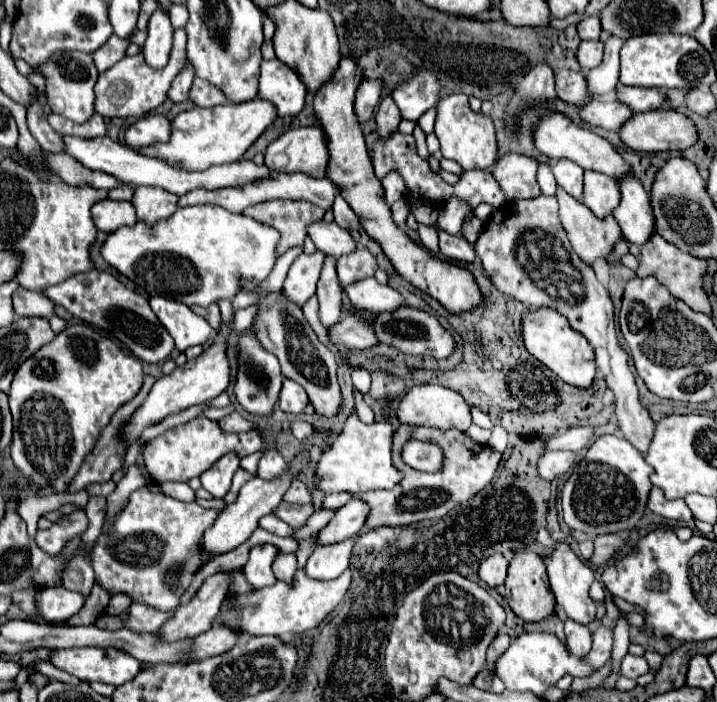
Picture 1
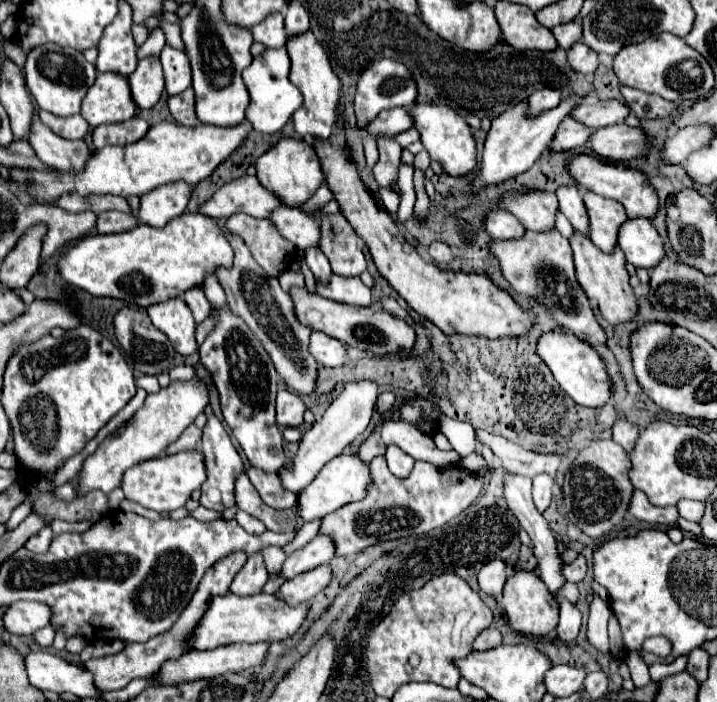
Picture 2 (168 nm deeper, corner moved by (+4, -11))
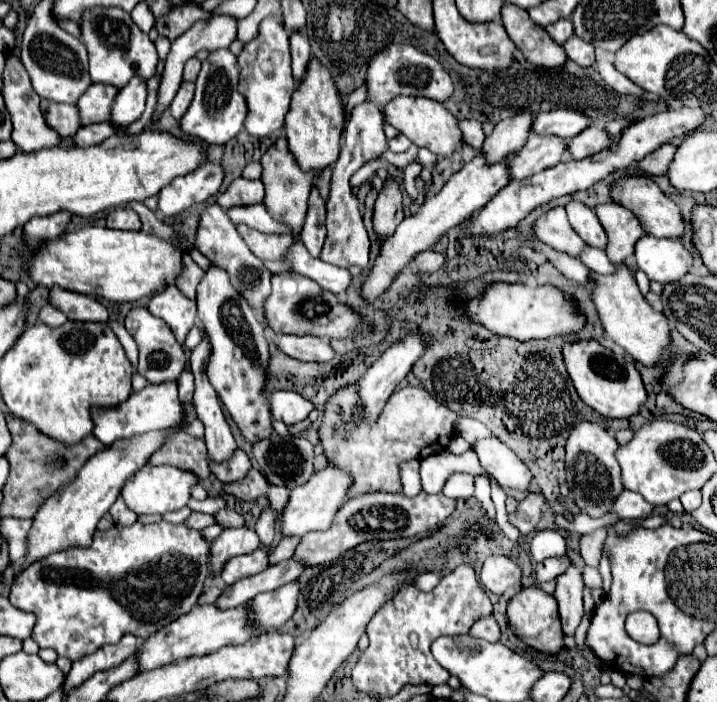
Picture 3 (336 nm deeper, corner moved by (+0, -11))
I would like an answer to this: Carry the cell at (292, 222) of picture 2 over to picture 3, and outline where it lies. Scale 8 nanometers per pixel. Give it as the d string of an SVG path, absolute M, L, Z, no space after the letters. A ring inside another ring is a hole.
M264 204L232 208L228 210L228 216L232 218L234 224L248 224L250 228L256 228L264 234L292 234L288 224L282 218L274 220Z

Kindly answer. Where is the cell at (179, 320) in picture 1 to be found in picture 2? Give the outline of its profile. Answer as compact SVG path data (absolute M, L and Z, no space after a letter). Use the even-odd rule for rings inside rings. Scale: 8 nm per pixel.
M168 298L164 302L148 306L148 316L152 324L170 338L178 354L190 356L198 350L194 340L196 322L182 298Z

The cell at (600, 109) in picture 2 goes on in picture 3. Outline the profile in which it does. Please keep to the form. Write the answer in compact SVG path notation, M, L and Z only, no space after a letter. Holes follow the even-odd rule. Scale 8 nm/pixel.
M552 110L536 116L532 130L536 134L556 134L560 138L572 138L592 124L590 116L572 110Z

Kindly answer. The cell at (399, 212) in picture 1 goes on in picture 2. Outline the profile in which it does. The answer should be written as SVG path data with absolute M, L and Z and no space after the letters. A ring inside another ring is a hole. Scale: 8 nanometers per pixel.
M378 188L378 194L380 194L380 200L384 202L386 210L388 210L390 214L394 214L394 212L398 210L398 204L400 204L398 194L396 194L394 190L386 190L386 188Z

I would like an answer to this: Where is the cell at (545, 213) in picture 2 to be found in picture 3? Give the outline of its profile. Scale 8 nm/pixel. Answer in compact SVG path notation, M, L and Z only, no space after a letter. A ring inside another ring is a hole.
M556 206L546 214L538 216L538 220L532 224L532 230L542 242L552 246L554 250L566 252L574 258L580 254L584 246L584 240L570 226L566 218L566 210L562 206Z

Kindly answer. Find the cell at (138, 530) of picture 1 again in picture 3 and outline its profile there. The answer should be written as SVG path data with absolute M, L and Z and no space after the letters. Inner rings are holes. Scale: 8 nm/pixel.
M166 520L160 524L114 524L104 532L96 530L88 548L66 548L64 552L56 552L24 568L24 572L14 578L8 598L16 608L36 614L32 638L40 648L54 648L58 656L80 660L100 646L116 644L124 634L146 640L152 632L164 628L164 624L188 614L204 590L208 554L210 542L186 524L170 524Z

